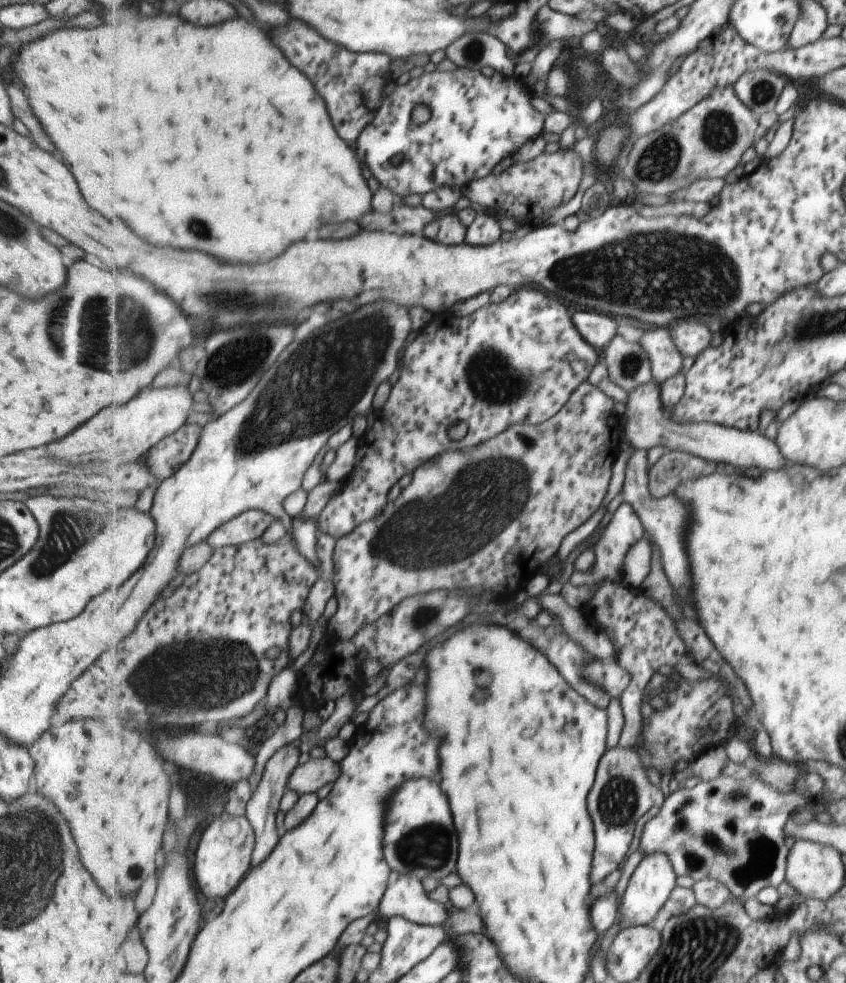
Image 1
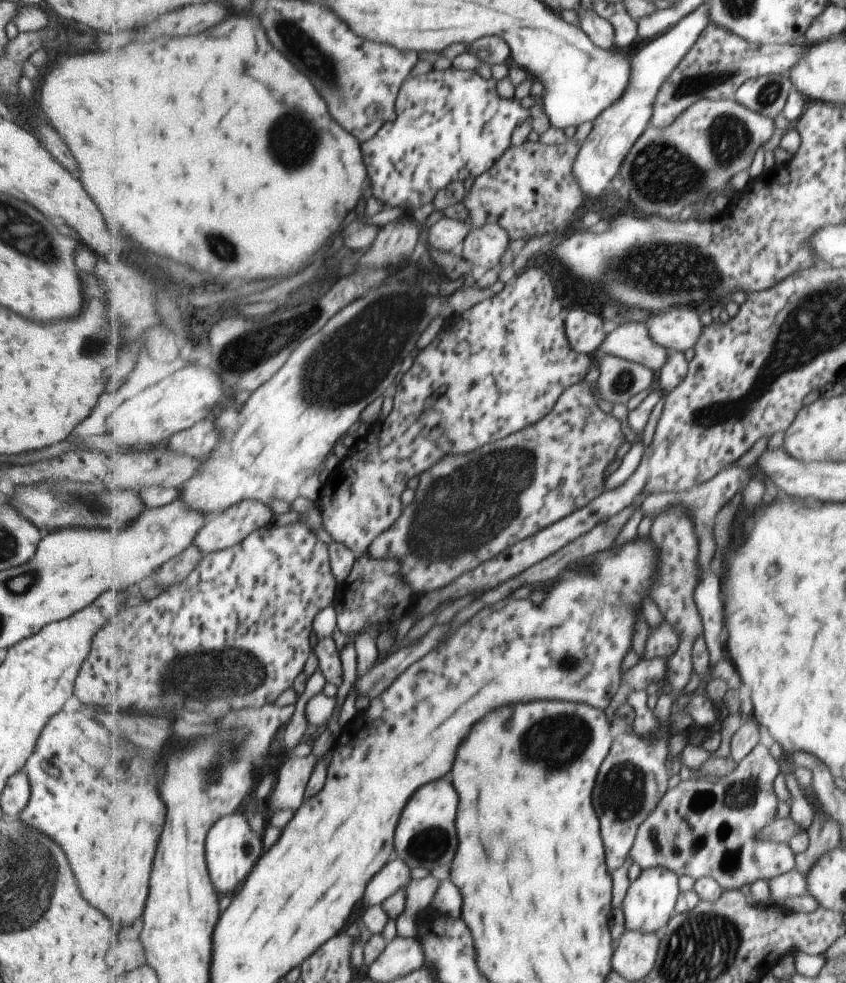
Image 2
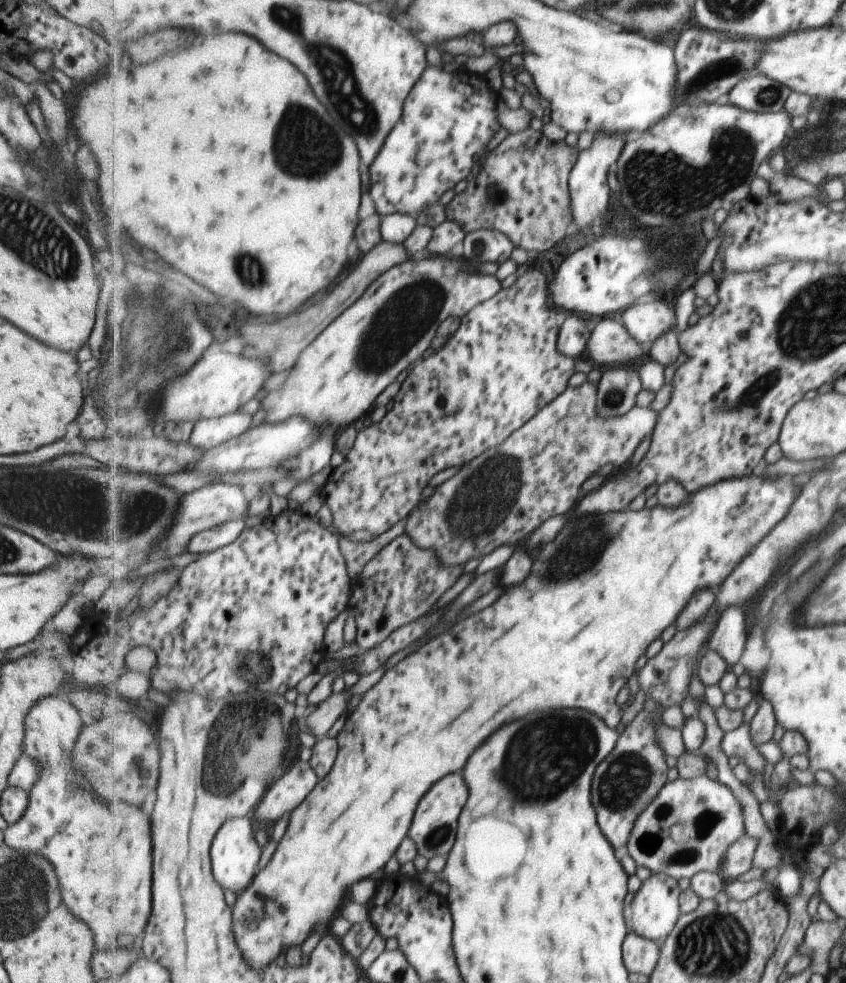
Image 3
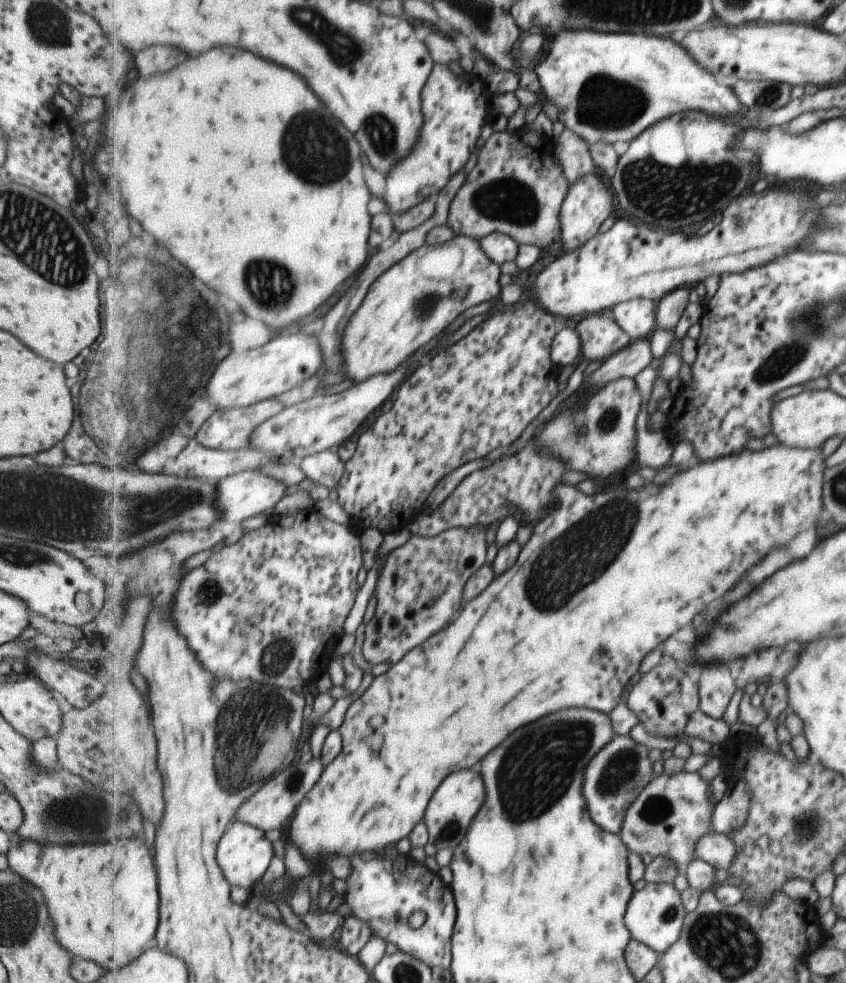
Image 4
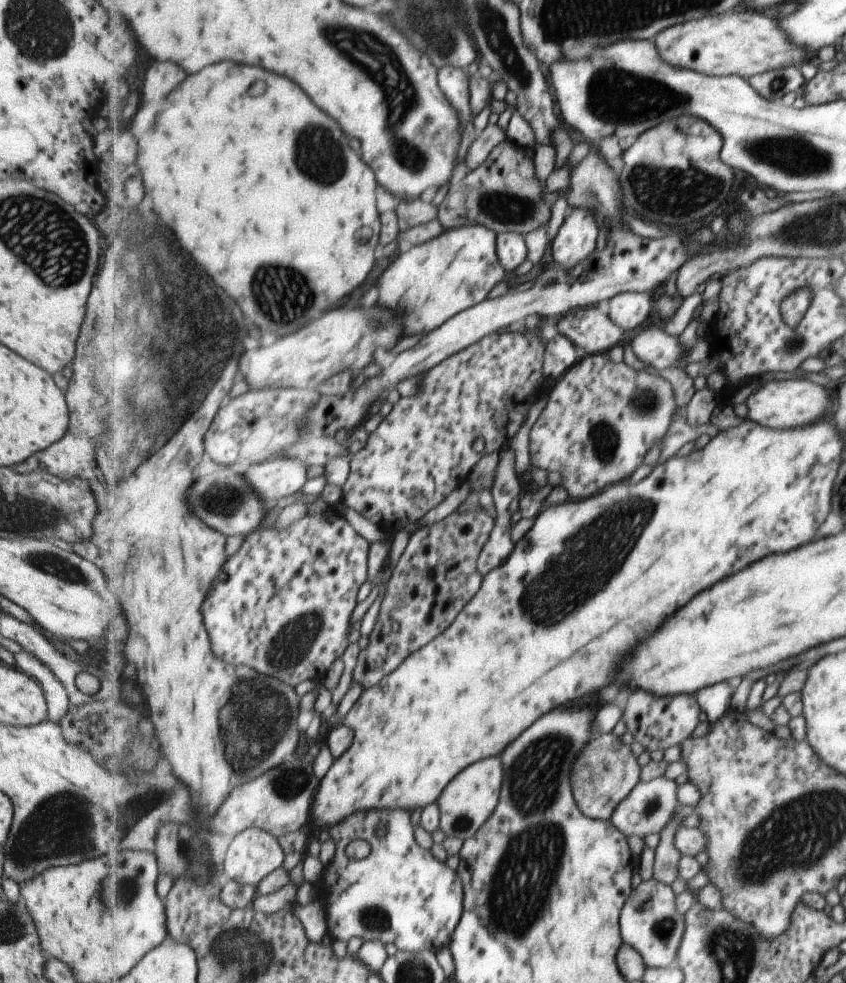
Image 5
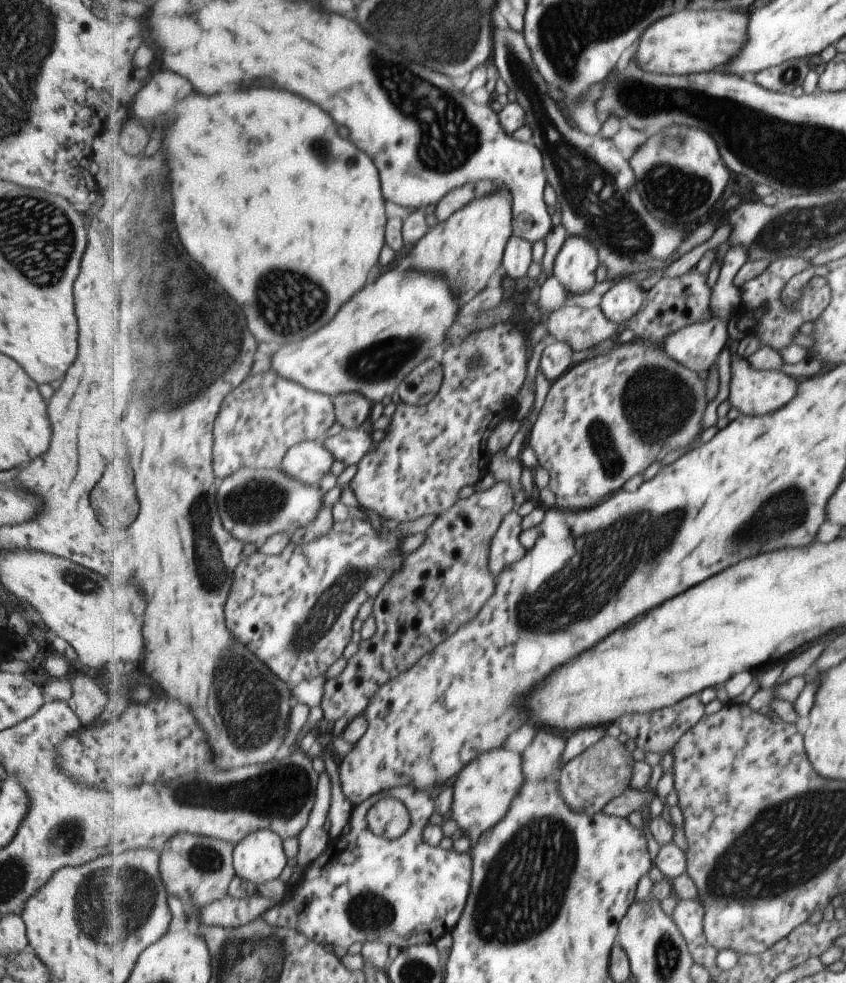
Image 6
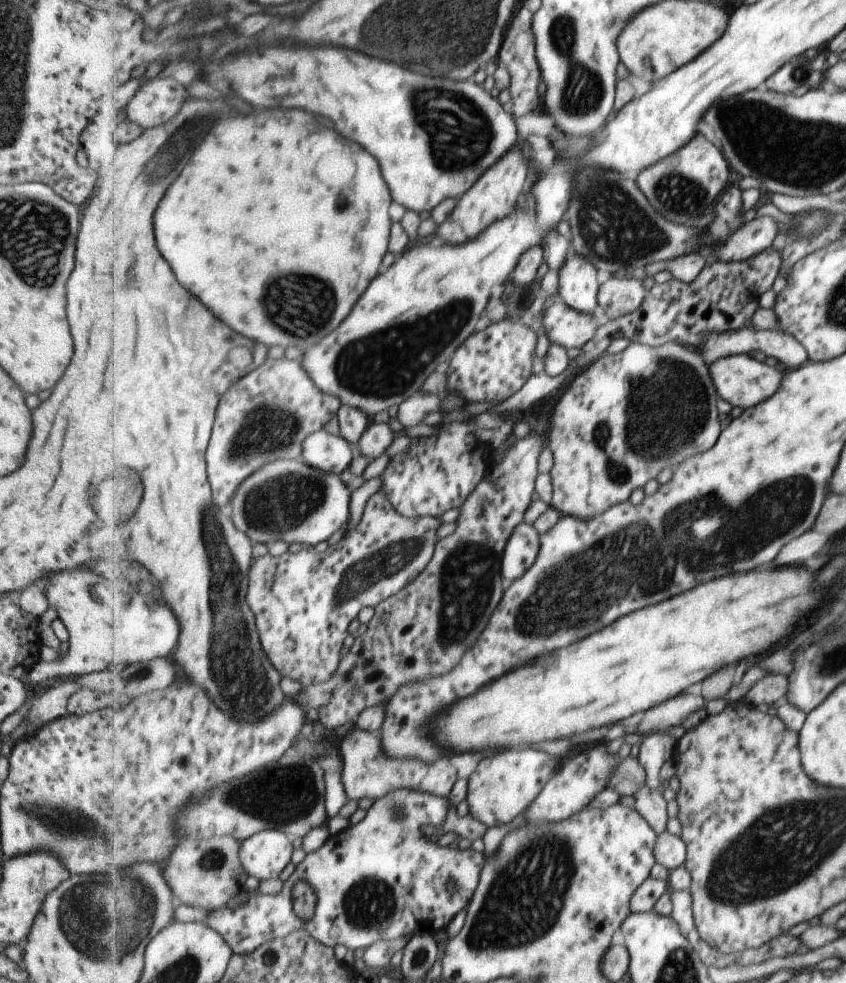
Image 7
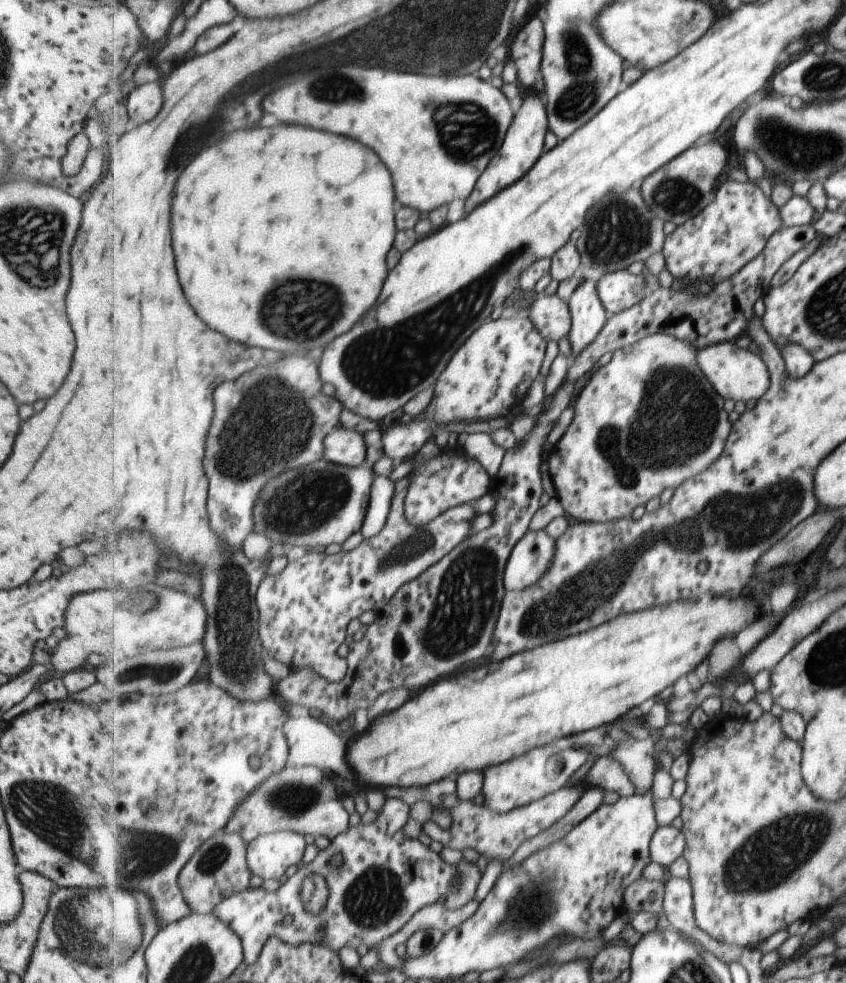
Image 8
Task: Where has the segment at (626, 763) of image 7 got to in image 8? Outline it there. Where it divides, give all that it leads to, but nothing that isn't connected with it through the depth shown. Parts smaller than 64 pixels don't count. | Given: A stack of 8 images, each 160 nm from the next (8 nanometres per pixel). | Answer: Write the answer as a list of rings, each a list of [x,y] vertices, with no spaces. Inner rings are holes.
[[[611,754],[598,757],[585,779],[591,786],[618,792],[622,797],[636,794],[636,786],[631,782],[623,765]]]

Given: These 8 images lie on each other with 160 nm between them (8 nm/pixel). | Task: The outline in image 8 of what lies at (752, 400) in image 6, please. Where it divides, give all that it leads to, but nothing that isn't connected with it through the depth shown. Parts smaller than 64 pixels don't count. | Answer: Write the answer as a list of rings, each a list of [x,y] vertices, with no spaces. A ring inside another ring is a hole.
[[[733,341],[722,342],[700,349],[698,363],[716,391],[727,400],[749,402],[759,400],[772,385],[772,373],[764,359],[747,349],[739,348]]]

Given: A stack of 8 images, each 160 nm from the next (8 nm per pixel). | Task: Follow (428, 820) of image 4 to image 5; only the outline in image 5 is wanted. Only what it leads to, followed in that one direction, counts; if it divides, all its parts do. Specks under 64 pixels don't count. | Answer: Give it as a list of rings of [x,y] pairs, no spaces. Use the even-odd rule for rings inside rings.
[[[487,758],[463,770],[439,798],[440,828],[445,836],[462,841],[475,836],[499,804],[503,780],[503,764],[499,758]]]

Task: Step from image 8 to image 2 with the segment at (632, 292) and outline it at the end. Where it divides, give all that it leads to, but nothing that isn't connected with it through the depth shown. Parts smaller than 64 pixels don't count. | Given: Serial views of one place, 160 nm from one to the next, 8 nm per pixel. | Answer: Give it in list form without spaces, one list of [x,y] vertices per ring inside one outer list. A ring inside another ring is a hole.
[[[683,305],[671,312],[651,316],[647,322],[652,337],[667,347],[670,352],[685,352],[696,348],[704,334],[703,322],[699,318],[700,310]]]

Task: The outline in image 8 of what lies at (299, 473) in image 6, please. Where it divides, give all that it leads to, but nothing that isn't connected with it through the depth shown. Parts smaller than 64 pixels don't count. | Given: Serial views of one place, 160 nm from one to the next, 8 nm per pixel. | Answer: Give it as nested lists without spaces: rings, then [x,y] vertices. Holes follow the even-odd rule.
[[[339,427],[324,440],[324,458],[346,467],[361,467],[367,445],[363,433]]]

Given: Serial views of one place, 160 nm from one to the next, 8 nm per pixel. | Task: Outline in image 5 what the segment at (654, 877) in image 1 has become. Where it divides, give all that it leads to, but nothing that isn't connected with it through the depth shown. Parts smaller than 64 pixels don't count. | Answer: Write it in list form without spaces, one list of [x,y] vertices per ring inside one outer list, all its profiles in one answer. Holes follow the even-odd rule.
[[[653,878],[643,881],[628,898],[620,916],[622,938],[643,956],[648,967],[666,967],[677,961],[678,950],[686,933],[686,916],[676,903],[677,896],[670,885]]]

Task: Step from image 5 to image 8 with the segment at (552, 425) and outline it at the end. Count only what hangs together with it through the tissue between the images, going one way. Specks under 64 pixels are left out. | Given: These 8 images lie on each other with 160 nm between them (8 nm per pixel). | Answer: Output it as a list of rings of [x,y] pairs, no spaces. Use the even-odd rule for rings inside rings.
[[[657,333],[649,335],[631,346],[616,350],[612,359],[592,374],[573,402],[573,409],[575,410],[573,422],[571,422],[564,435],[555,444],[547,459],[548,470],[557,489],[557,497],[571,520],[575,522],[608,523],[609,521],[629,516],[633,514],[633,510],[639,504],[644,506],[655,496],[666,498],[688,478],[696,477],[697,474],[709,468],[724,453],[727,438],[732,433],[733,425],[731,420],[729,420],[727,410],[723,408],[725,399],[705,376],[704,370],[701,370],[698,363],[698,352],[699,349],[693,343],[678,339],[676,336],[668,335],[667,333]]]

